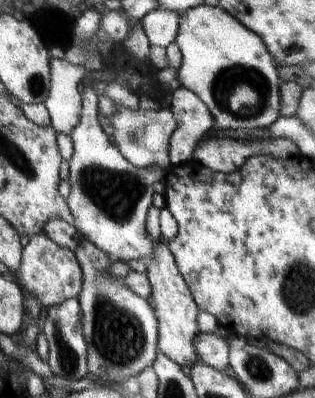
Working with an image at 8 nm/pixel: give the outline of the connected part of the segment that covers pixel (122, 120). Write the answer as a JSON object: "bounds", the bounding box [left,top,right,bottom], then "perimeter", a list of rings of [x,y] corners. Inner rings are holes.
{"bounds":[110,105,179,170],"perimeter":[[[119,105],[118,111],[110,121],[114,127],[112,141],[116,143],[118,151],[130,164],[137,168],[147,168],[150,165],[159,165],[161,162],[159,166],[165,170],[171,166],[163,158],[168,151],[170,136],[179,125],[169,109],[162,107],[160,110],[143,110],[139,107],[136,111],[132,111],[126,106]]]}

